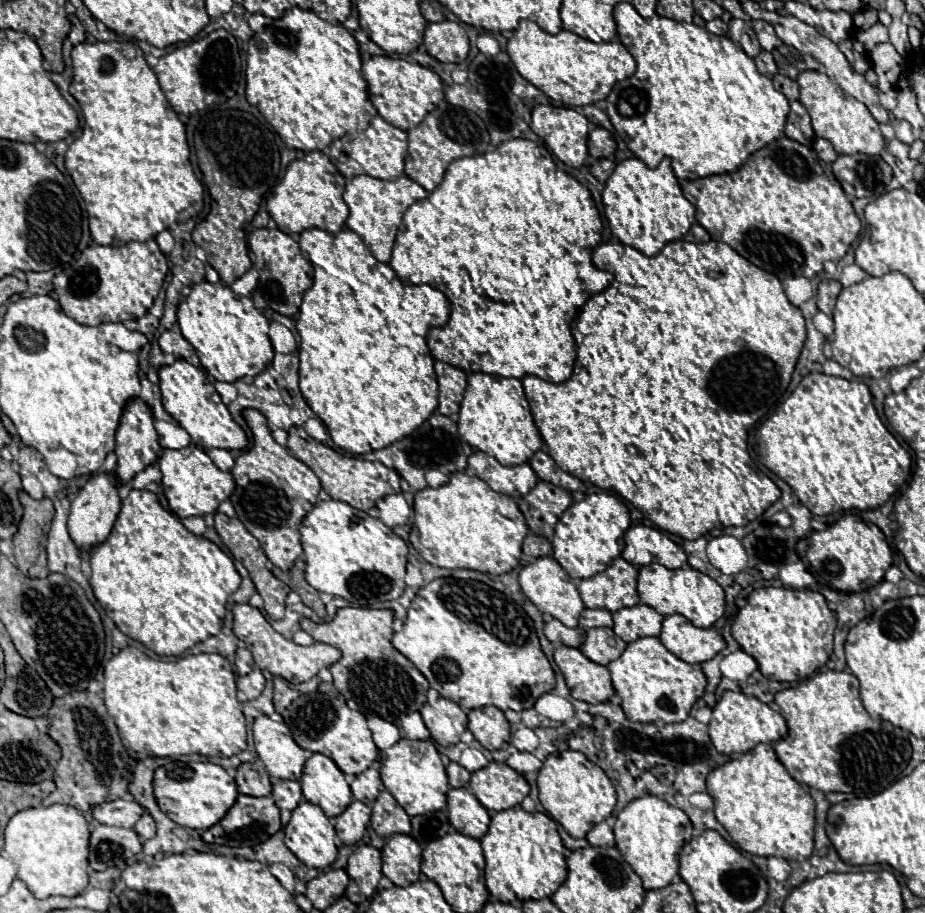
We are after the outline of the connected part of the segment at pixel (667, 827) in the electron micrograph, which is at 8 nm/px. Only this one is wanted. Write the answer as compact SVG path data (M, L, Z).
M643 796L627 804L617 814L613 832L619 852L635 870L635 874L643 880L643 888L657 890L671 884L677 876L679 852L693 838L693 824L681 808L667 804L663 798L657 796Z

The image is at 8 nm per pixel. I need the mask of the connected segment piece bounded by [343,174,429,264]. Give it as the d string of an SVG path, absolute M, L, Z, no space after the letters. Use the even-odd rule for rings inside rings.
M367 174L363 176L355 176L347 182L343 200L349 206L349 218L347 218L347 228L357 232L361 236L361 240L365 242L365 246L371 250L371 254L379 260L379 262L389 262L391 258L391 250L393 250L393 242L397 236L397 228L403 220L405 210L415 204L417 200L427 198L429 192L419 186L415 180L411 180L409 176L403 176L395 182L385 182L385 180L377 180L371 178Z

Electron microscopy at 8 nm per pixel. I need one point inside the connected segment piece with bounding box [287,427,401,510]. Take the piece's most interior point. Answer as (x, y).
(360, 483)

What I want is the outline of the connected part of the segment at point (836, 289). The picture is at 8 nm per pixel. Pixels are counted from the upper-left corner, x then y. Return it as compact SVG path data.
M823 280L819 284L819 292L817 292L817 308L831 316L833 314L833 308L835 308L835 302L837 302L837 296L842 290L840 282L837 280Z

